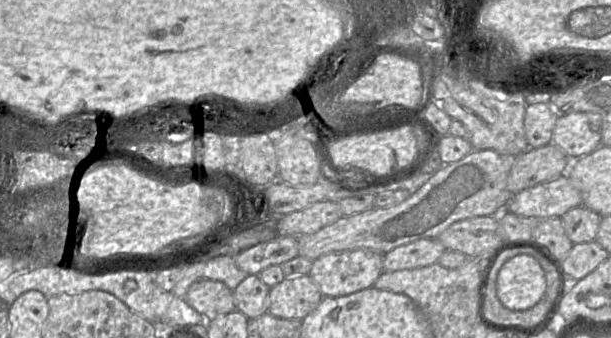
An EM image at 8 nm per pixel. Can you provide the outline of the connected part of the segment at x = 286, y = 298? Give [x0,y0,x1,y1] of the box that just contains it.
[268,274,323,320]

